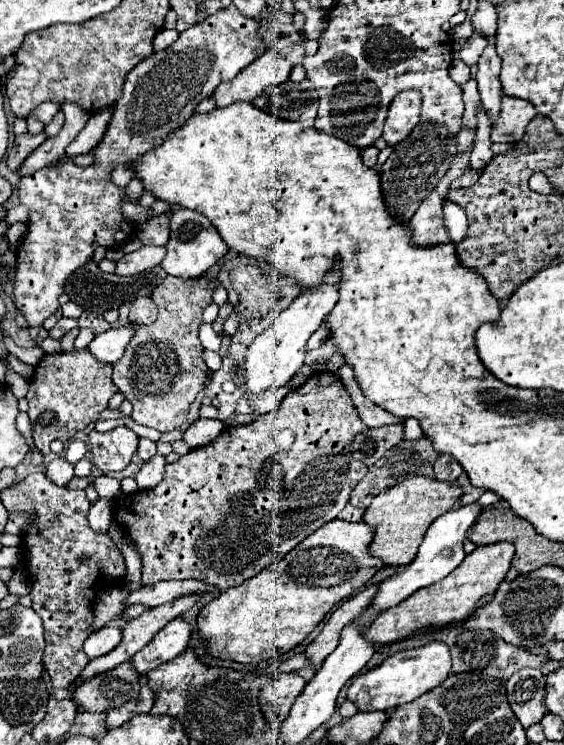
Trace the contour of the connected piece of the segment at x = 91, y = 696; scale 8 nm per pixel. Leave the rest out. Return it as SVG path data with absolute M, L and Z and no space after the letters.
M126 662L92 680L80 682L72 690L72 702L86 712L108 712L114 706L122 706L124 702L138 698L138 692L140 676L134 672L130 662Z

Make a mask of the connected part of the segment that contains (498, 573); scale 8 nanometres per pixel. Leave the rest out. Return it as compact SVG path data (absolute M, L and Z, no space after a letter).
M508 542L478 546L444 580L436 582L434 586L416 590L414 594L410 594L410 598L402 600L398 606L390 610L382 610L368 626L362 628L362 634L372 644L390 644L408 638L420 628L444 626L448 622L458 622L468 618L470 614L474 614L476 608L484 606L490 600L490 596L496 592L498 584L504 580L510 568L512 556L514 556L514 546Z

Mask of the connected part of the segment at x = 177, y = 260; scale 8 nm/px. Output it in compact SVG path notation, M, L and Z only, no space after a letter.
M176 208L170 220L170 242L166 244L166 258L162 260L162 268L178 278L198 278L208 268L212 268L226 252L228 246L214 228L214 224L200 212L188 208Z

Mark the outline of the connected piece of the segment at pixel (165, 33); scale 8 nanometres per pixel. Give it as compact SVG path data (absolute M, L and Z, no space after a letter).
M162 30L156 38L154 38L154 50L164 50L168 48L172 42L176 42L180 36L180 32L176 30Z

